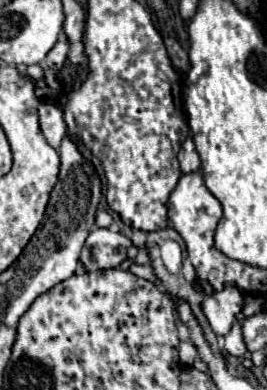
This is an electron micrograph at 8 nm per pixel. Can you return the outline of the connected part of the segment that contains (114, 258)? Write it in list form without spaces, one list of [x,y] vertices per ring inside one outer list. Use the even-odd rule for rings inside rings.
[[[108,228],[92,230],[81,251],[80,261],[87,271],[97,269],[117,269],[127,261],[127,249],[131,247],[131,239]]]

